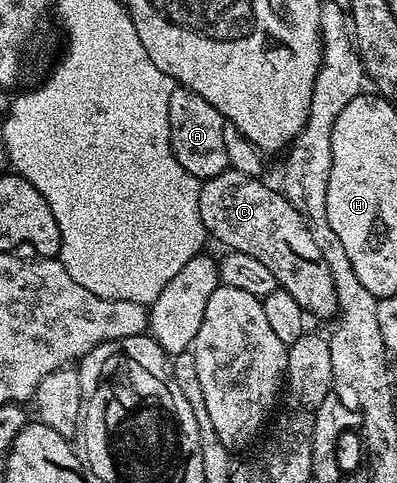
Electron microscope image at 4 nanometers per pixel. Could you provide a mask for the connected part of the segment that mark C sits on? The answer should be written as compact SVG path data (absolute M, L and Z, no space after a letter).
M231 168L223 170L218 176L206 178L201 181L200 195L198 196L198 212L202 216L202 224L209 235L212 234L228 250L246 252L259 260L266 268L270 268L279 289L290 292L294 300L309 315L316 318L331 319L337 313L336 289L334 288L334 276L330 276L330 268L326 260L322 260L322 251L318 244L314 244L314 236L306 224L306 220L286 200L279 189L267 186L259 177L243 175L242 172Z

